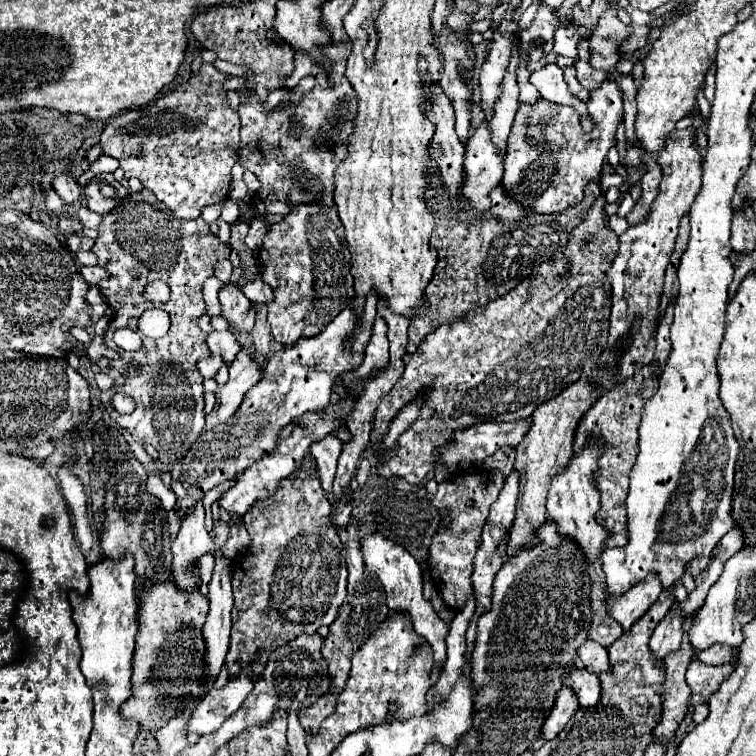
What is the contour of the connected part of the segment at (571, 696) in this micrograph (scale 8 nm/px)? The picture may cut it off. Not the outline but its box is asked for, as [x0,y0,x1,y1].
[544,686,580,738]

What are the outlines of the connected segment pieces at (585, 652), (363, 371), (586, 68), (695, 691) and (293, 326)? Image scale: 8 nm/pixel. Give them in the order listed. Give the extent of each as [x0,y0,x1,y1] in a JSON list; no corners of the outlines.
[[578,640,612,674],[342,318,388,384],[574,58,607,90],[676,660,734,742],[258,206,354,346]]

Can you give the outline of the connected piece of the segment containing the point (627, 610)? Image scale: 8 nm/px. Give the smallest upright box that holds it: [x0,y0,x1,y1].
[608,572,664,630]

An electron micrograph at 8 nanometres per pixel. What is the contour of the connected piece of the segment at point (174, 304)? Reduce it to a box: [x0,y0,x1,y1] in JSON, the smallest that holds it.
[92,188,230,462]

